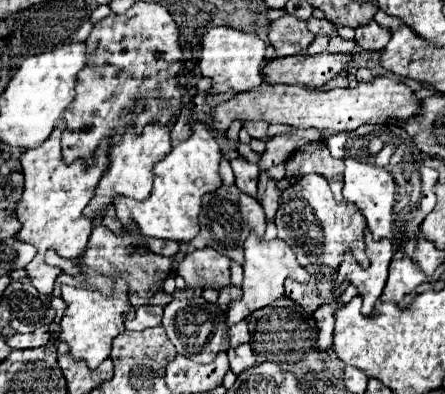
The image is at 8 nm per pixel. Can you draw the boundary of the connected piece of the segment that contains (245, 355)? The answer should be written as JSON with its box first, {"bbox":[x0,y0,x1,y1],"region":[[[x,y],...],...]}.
{"bbox":[228,344,256,374],"region":[[[242,344],[242,346],[236,346],[234,350],[228,350],[228,358],[230,358],[230,368],[234,374],[240,374],[242,370],[256,364],[256,356],[250,344]]]}

